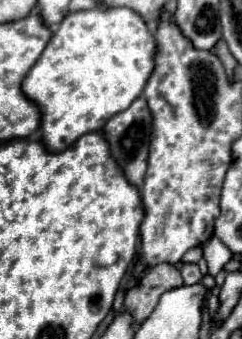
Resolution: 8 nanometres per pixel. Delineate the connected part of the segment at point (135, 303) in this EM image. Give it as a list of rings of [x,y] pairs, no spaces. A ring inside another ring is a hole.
[[[158,263],[126,293],[124,309],[132,315],[134,323],[142,323],[154,311],[162,293],[182,287],[180,271],[170,263]]]

